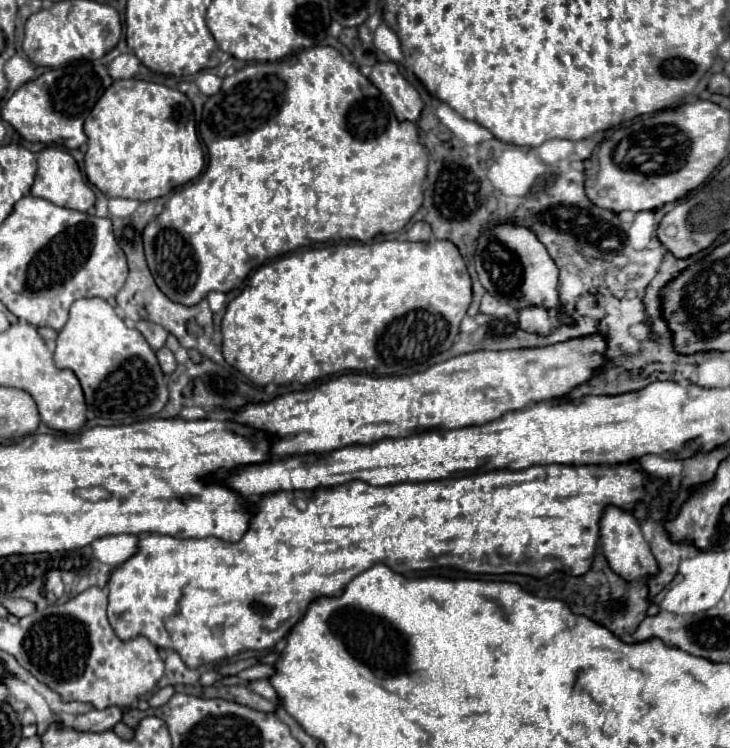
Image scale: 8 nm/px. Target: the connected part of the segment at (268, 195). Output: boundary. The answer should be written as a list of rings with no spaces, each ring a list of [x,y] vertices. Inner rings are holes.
[[[316,46],[308,52],[298,54],[298,66],[292,70],[292,56],[286,56],[278,62],[258,62],[252,66],[246,66],[232,76],[224,78],[222,90],[208,98],[204,104],[204,116],[200,122],[200,136],[204,138],[208,146],[208,166],[195,180],[172,191],[168,200],[161,198],[152,200],[152,214],[157,214],[156,220],[152,220],[144,228],[144,250],[146,250],[146,262],[154,276],[156,286],[172,298],[172,302],[184,304],[184,306],[196,306],[200,300],[208,296],[208,292],[230,292],[244,284],[244,280],[250,276],[252,270],[262,266],[266,260],[282,256],[292,252],[296,246],[302,246],[308,242],[326,242],[330,238],[342,238],[342,240],[360,240],[368,242],[376,234],[390,234],[402,230],[414,212],[422,204],[422,182],[426,178],[428,168],[428,154],[426,148],[420,144],[418,138],[418,124],[414,122],[398,122],[396,116],[390,112],[388,102],[382,98],[380,90],[374,88],[360,70],[346,62],[342,54],[332,46]]]

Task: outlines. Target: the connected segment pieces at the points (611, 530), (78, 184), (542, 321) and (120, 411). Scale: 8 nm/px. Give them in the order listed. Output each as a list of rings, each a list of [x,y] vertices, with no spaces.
[[[608,506],[604,510],[604,516],[600,520],[600,552],[606,556],[608,564],[620,578],[632,578],[634,580],[646,580],[652,574],[656,574],[656,558],[652,558],[648,542],[642,538],[642,530],[638,520],[616,506]]]
[[[46,146],[38,154],[38,172],[36,172],[36,180],[34,180],[34,186],[32,186],[32,196],[46,198],[46,200],[50,200],[50,202],[54,202],[56,206],[62,206],[62,208],[88,212],[90,208],[94,208],[96,194],[88,186],[88,182],[84,180],[76,160],[66,151],[64,148]]]
[[[526,306],[518,314],[520,314],[520,328],[526,332],[550,334],[554,330],[552,322],[548,320],[548,312],[540,306]]]
[[[82,298],[70,308],[70,318],[56,340],[54,364],[72,370],[84,390],[86,406],[98,418],[118,424],[148,420],[168,402],[168,386],[154,350],[146,338],[118,318],[112,304],[102,298]]]

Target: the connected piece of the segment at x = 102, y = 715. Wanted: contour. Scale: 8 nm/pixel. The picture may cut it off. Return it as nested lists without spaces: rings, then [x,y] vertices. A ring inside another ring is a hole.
[[[110,706],[106,710],[90,710],[88,714],[80,714],[74,720],[74,730],[88,730],[88,732],[104,732],[112,730],[122,718],[122,710],[118,706]]]

